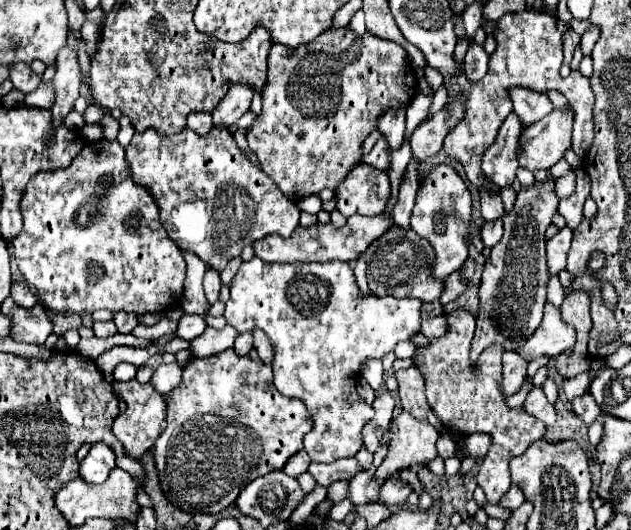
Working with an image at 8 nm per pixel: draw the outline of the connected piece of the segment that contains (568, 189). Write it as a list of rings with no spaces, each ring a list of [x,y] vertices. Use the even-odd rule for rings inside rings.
[[[569,170],[567,174],[563,174],[561,178],[555,180],[555,194],[557,198],[567,198],[575,192],[575,172]]]

